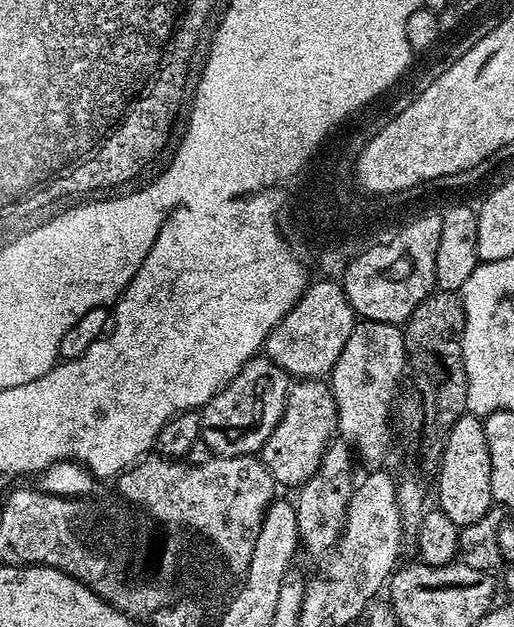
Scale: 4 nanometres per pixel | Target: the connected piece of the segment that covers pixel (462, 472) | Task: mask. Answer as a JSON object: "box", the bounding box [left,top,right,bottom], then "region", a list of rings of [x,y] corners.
{"box":[436,413,493,527],"region":[[[465,413],[448,431],[444,452],[438,464],[440,480],[436,483],[436,495],[440,498],[439,510],[454,521],[456,527],[474,525],[478,517],[493,510],[490,493],[490,449],[486,449],[484,424],[477,416]]]}

